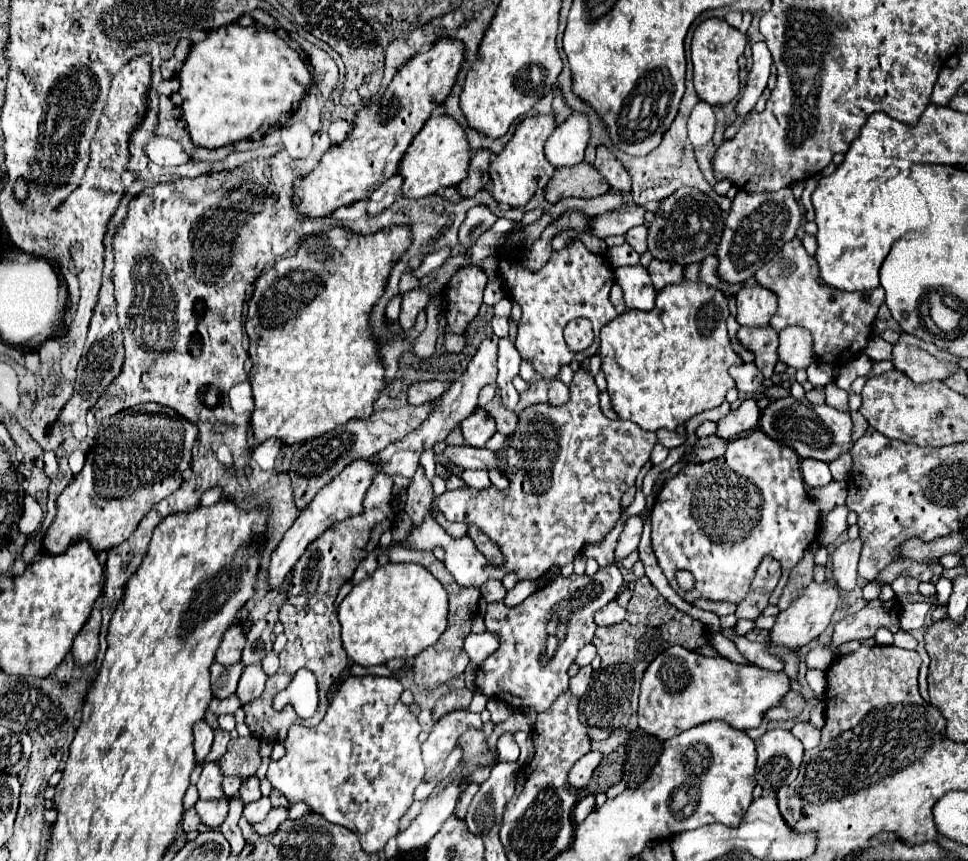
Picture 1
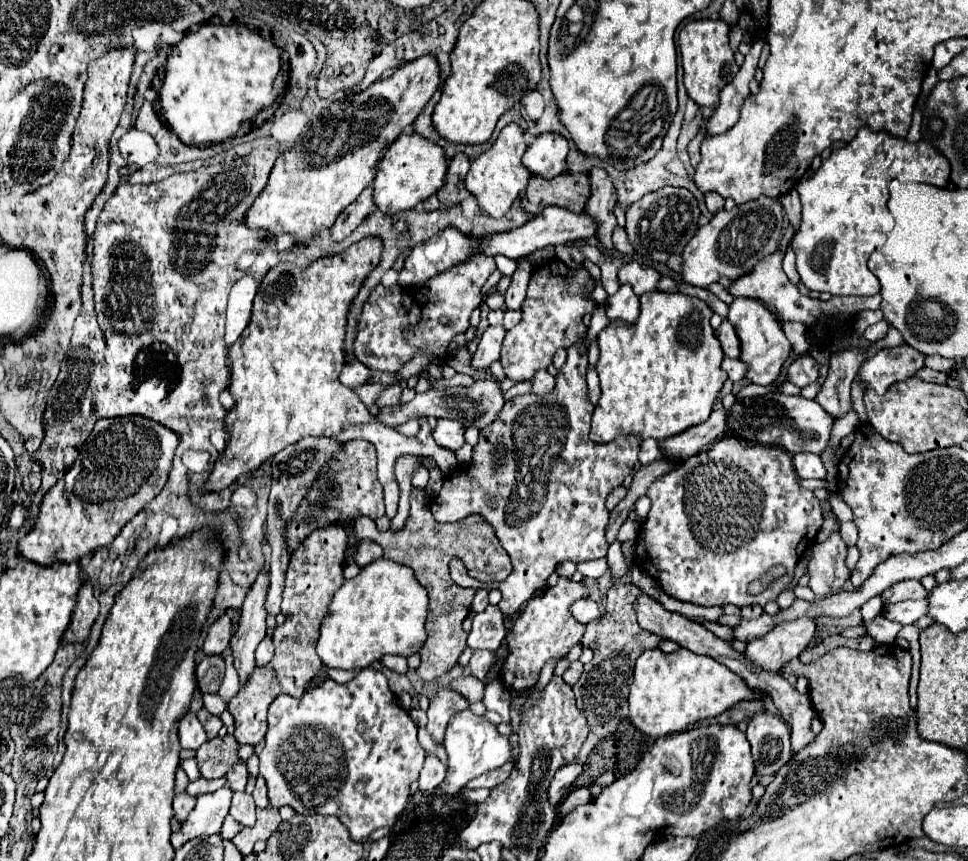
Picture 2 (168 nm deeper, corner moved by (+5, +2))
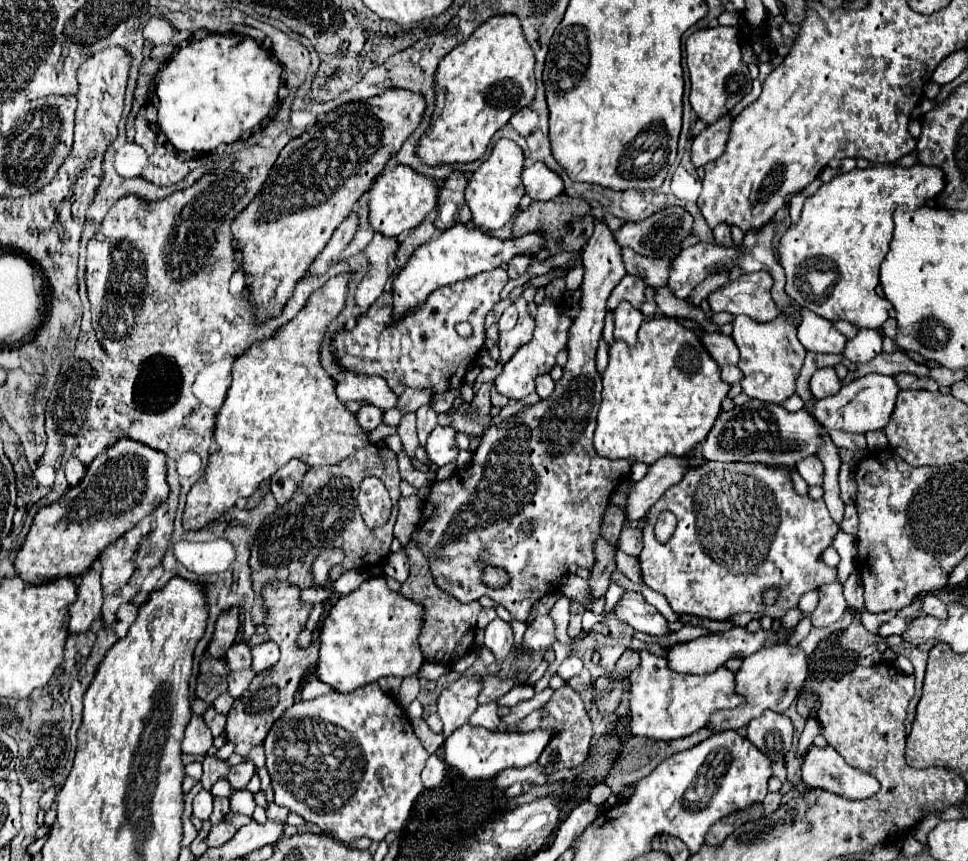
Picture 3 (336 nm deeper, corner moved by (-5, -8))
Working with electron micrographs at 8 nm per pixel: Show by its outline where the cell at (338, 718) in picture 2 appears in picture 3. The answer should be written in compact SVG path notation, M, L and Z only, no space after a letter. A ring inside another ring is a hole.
M368 683L348 695L328 693L310 701L300 699L274 723L264 749L274 787L274 803L284 805L290 813L304 817L306 823L318 825L344 843L362 837L382 841L392 831L400 833L416 797L424 789L420 773L430 757L416 737L406 711L396 705L396 699L386 695L378 683Z

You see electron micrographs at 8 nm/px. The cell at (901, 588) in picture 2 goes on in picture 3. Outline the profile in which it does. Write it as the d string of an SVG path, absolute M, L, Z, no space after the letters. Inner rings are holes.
M928 593L928 595L922 597L922 613L924 615L934 615L938 619L946 619L948 607L944 605L944 601L940 601L938 597L934 597L934 595Z

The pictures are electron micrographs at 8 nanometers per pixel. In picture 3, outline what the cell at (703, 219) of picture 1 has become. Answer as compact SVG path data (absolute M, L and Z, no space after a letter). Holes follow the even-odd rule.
M666 207L658 213L652 213L644 221L626 223L614 235L622 247L630 247L644 257L652 257L652 259L668 257L672 261L672 259L676 259L678 251L682 249L682 241L692 233L692 225L694 225L694 217L684 207Z

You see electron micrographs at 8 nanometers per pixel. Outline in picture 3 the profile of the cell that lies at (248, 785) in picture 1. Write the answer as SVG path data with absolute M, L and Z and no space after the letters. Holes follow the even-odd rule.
M248 759L248 761L244 761L244 763L240 763L240 765L236 765L234 767L234 771L230 773L230 779L228 779L228 783L230 783L230 787L232 789L246 789L246 785L250 783L250 779L252 779L252 775L256 773L256 767L254 767L254 763Z

